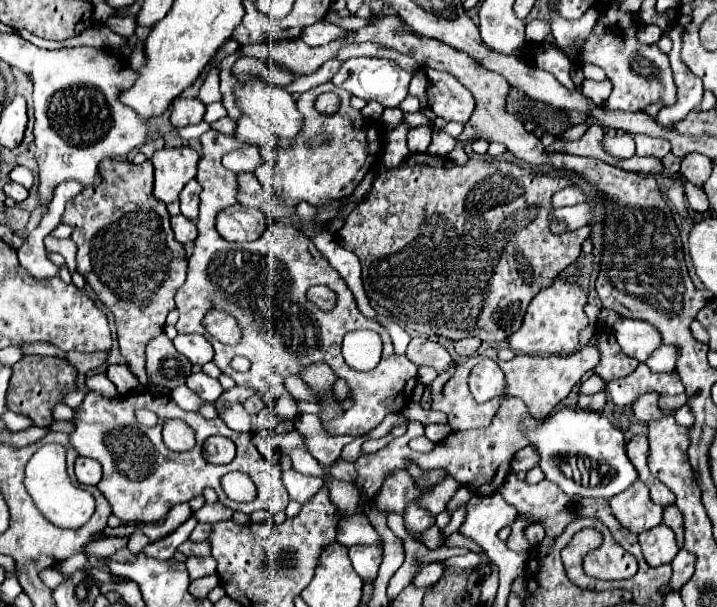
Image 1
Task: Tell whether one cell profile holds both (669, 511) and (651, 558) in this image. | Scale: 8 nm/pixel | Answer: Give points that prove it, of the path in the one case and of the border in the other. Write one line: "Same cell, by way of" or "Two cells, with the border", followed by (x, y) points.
Two cells, with the border (663, 523), (672, 529), (672, 532), (675, 534), (679, 549)

